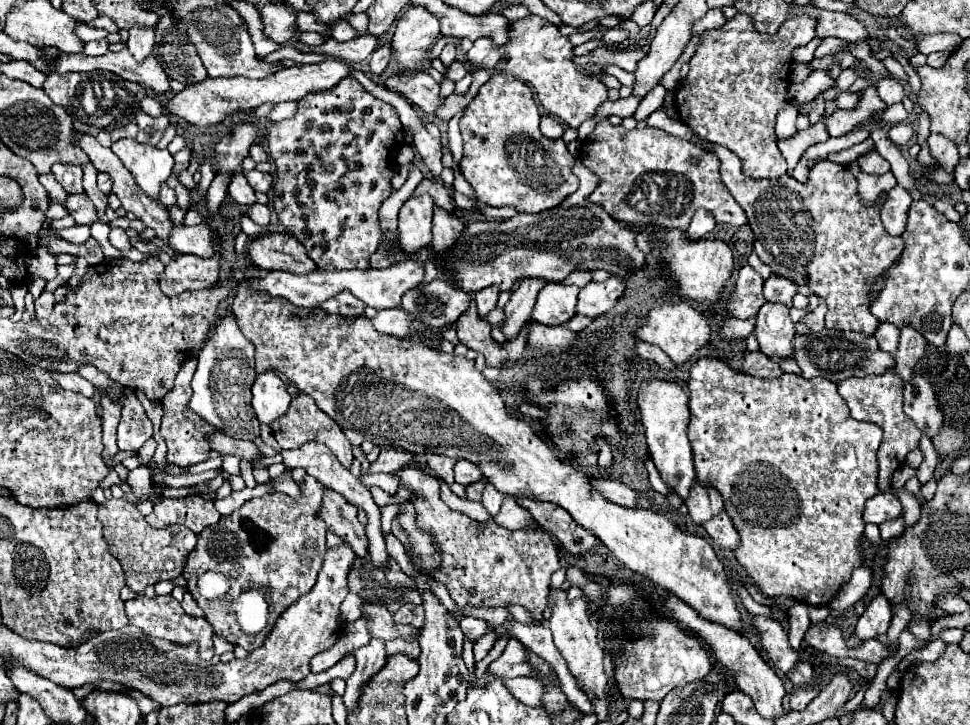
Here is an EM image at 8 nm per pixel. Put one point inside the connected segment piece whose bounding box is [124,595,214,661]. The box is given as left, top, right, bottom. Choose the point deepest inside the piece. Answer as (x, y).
(163, 617)

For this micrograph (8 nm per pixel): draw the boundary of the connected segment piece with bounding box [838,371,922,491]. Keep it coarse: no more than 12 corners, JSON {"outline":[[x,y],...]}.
{"outline":[[892,373],[850,377],[838,393],[858,421],[882,427],[880,491],[920,429],[902,409]]}

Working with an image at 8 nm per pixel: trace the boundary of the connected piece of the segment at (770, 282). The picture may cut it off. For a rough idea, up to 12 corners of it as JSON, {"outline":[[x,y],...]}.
{"outline":[[770,275],[764,281],[764,297],[770,303],[792,307],[798,285]]}

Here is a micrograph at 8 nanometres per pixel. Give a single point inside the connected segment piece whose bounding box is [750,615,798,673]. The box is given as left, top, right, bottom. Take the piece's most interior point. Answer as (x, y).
(774, 640)

